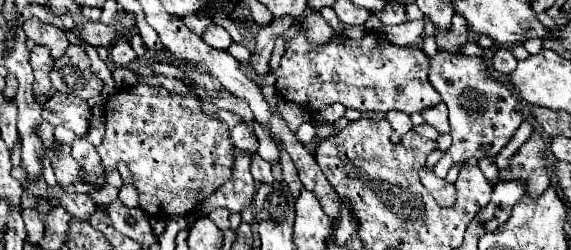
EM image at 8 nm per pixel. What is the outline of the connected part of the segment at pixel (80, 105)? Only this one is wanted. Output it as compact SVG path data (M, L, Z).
M55 92L43 106L43 118L57 126L65 126L73 130L77 136L83 136L89 128L89 116L91 110L83 98L77 98L73 94L61 94Z

